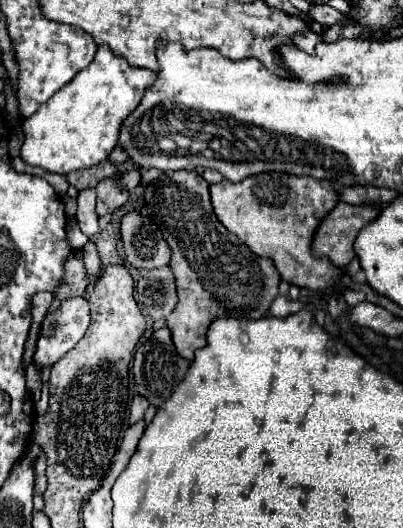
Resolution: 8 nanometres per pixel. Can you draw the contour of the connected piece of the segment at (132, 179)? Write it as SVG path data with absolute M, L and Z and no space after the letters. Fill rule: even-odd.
M133 168L133 170L125 172L125 174L123 174L123 178L121 178L121 184L123 184L127 190L137 188L137 186L141 184L141 172L139 172L137 168Z

